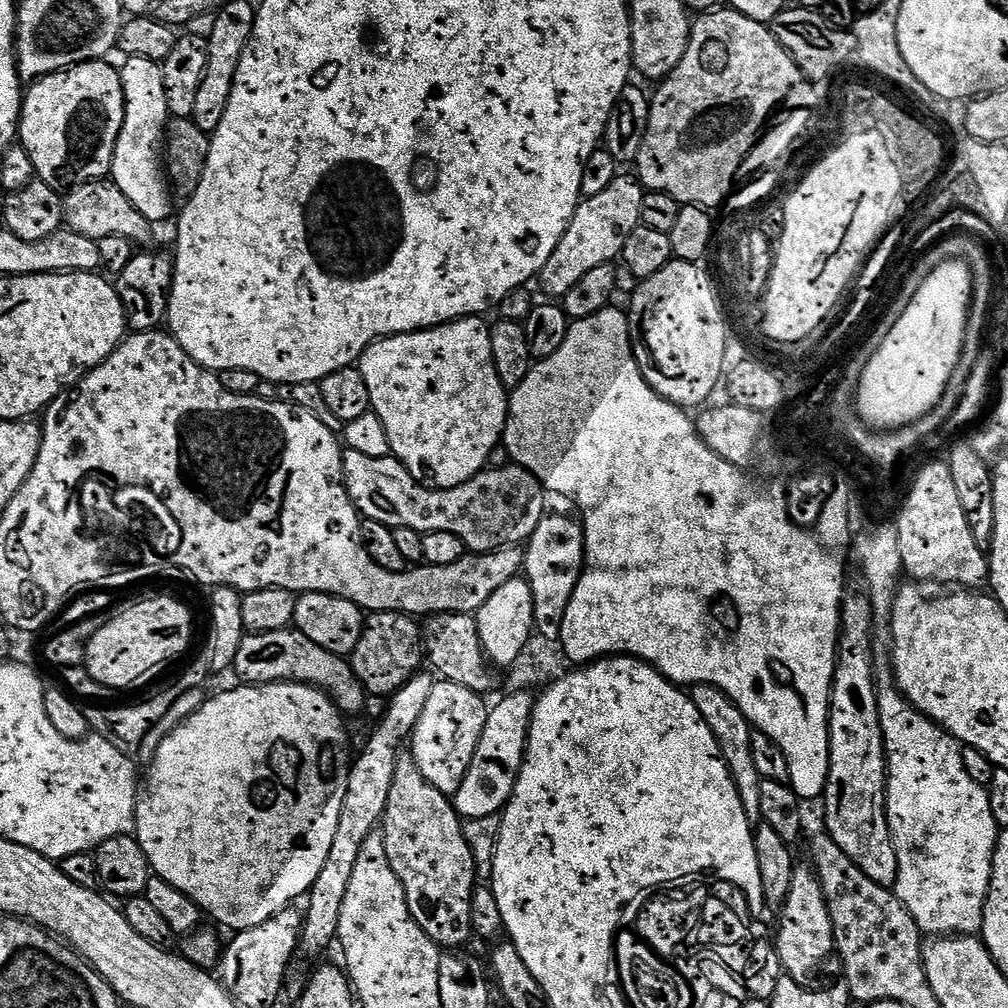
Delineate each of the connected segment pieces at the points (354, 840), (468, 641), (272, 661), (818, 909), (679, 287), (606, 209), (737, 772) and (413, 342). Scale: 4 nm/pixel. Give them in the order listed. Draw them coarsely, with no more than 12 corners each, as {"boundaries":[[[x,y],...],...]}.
{"boundaries":[[[415,672],[351,761],[326,866],[306,897],[303,951],[337,939],[362,842],[381,827],[400,747],[438,682]],[[437,612],[422,624],[427,663],[481,694],[497,673],[475,615]],[[289,626],[242,638],[245,685],[322,688],[341,713],[366,693],[351,663]],[[797,866],[774,928],[783,975],[821,983],[836,939],[820,877]],[[673,259],[627,309],[646,382],[679,408],[721,387],[713,277]],[[617,174],[581,199],[538,284],[564,297],[641,227],[645,191]],[[718,686],[690,695],[720,744],[728,773],[754,826],[762,790],[750,750],[754,731]],[[490,324],[373,340],[358,361],[425,488],[485,471],[508,421]]]}

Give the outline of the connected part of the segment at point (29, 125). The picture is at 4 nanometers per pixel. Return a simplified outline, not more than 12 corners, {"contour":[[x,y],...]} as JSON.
{"contour":[[119,71],[42,76],[18,140],[46,186],[103,180],[124,121]]}

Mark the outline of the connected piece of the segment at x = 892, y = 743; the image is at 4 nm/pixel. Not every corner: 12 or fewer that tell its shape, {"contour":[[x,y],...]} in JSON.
{"contour":[[879,689],[898,858],[921,933],[976,936],[998,825],[964,748]]}

